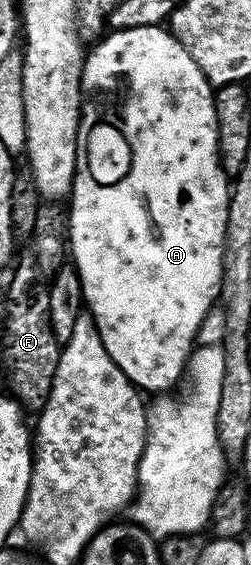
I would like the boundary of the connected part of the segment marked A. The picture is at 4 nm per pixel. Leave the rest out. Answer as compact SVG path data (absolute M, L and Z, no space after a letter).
M148 26L148 27L130 27L122 30L111 30L111 35L107 37L103 43L98 43L94 48L89 48L88 54L85 56L82 64L82 115L78 118L78 142L81 144L81 154L78 156L76 165L74 166L74 185L72 194L69 196L68 204L68 251L72 256L73 266L78 269L78 276L82 282L82 298L85 306L88 308L89 314L94 317L94 324L98 327L98 335L102 338L102 344L106 352L112 357L112 361L116 361L116 365L129 377L134 386L143 392L149 391L170 391L178 383L178 378L183 377L188 367L188 360L191 352L194 351L196 344L197 331L201 327L207 314L211 308L215 306L216 300L220 295L220 254L224 249L224 241L226 239L226 222L228 221L228 205L230 204L230 188L228 176L222 170L222 164L218 162L218 114L214 108L215 92L212 85L204 77L204 73L200 69L200 65L196 65L196 61L192 61L190 54L184 49L184 45L180 43L176 36L171 35L165 26Z

